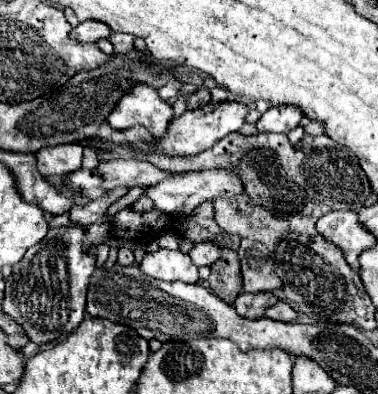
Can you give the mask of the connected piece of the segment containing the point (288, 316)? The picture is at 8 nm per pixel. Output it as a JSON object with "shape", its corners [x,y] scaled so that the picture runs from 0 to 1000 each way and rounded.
{"shape":[[[741,761],[735,772],[725,772],[720,782],[704,787],[704,802],[720,807],[720,812],[741,812],[741,817],[778,817],[783,812],[783,787],[762,766]]]}

